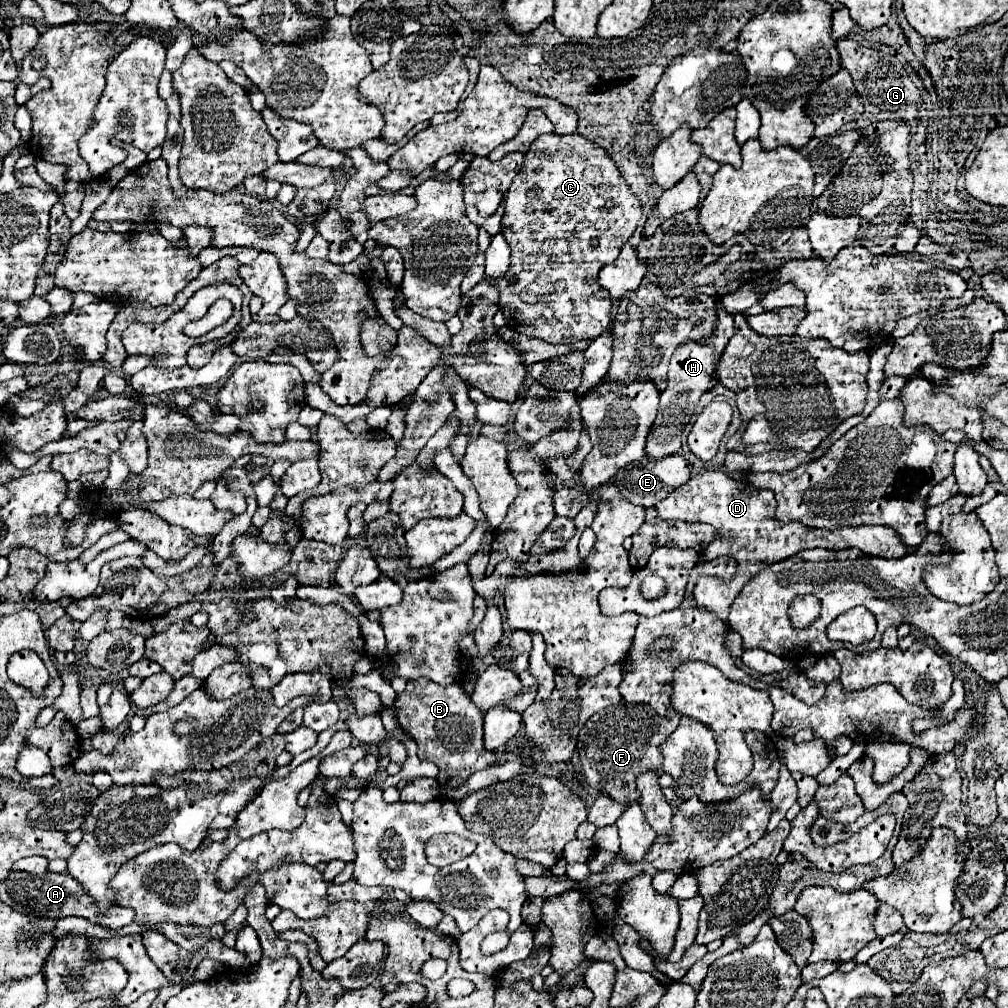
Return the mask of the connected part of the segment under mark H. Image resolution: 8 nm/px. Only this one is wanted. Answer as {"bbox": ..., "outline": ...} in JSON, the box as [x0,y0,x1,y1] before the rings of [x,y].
{"bbox":[647,301,733,459],"outline":[[[715,301],[715,311],[717,311],[717,321],[719,323],[715,325],[713,333],[707,339],[699,341],[699,343],[697,341],[687,341],[687,343],[679,345],[677,351],[671,357],[667,389],[661,393],[659,413],[657,413],[657,419],[651,427],[649,439],[647,439],[647,457],[649,459],[663,459],[667,455],[679,453],[683,427],[691,421],[701,395],[713,387],[711,381],[717,377],[715,371],[717,371],[719,359],[723,355],[723,349],[727,347],[729,339],[733,337],[733,315],[725,311],[721,301]]]}

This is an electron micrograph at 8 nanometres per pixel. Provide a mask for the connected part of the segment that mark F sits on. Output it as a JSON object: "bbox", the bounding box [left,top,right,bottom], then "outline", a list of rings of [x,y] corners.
{"bbox":[577,703,681,803],"outline":[[[617,703],[611,705],[599,713],[595,713],[579,731],[577,739],[577,753],[583,763],[585,781],[601,791],[603,795],[609,795],[617,803],[633,803],[641,797],[635,779],[641,771],[659,769],[663,763],[659,745],[663,745],[669,737],[669,733],[675,731],[679,725],[681,715],[671,713],[667,719],[661,719],[655,715],[653,707],[643,703]]]}

